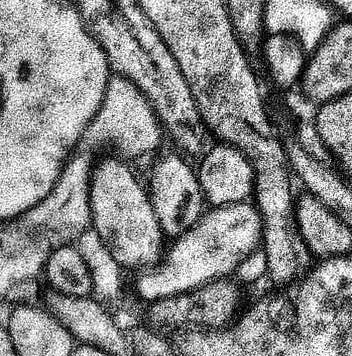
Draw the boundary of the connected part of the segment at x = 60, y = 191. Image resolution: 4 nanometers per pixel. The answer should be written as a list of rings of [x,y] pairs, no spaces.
[[[109,78],[102,109],[98,109],[79,147],[71,152],[60,180],[40,204],[24,214],[18,226],[24,231],[52,231],[55,227],[73,227],[77,233],[89,230],[92,227],[92,172],[101,156],[111,153],[124,161],[140,159],[143,155],[155,156],[163,139],[166,132],[146,96],[128,79]]]

